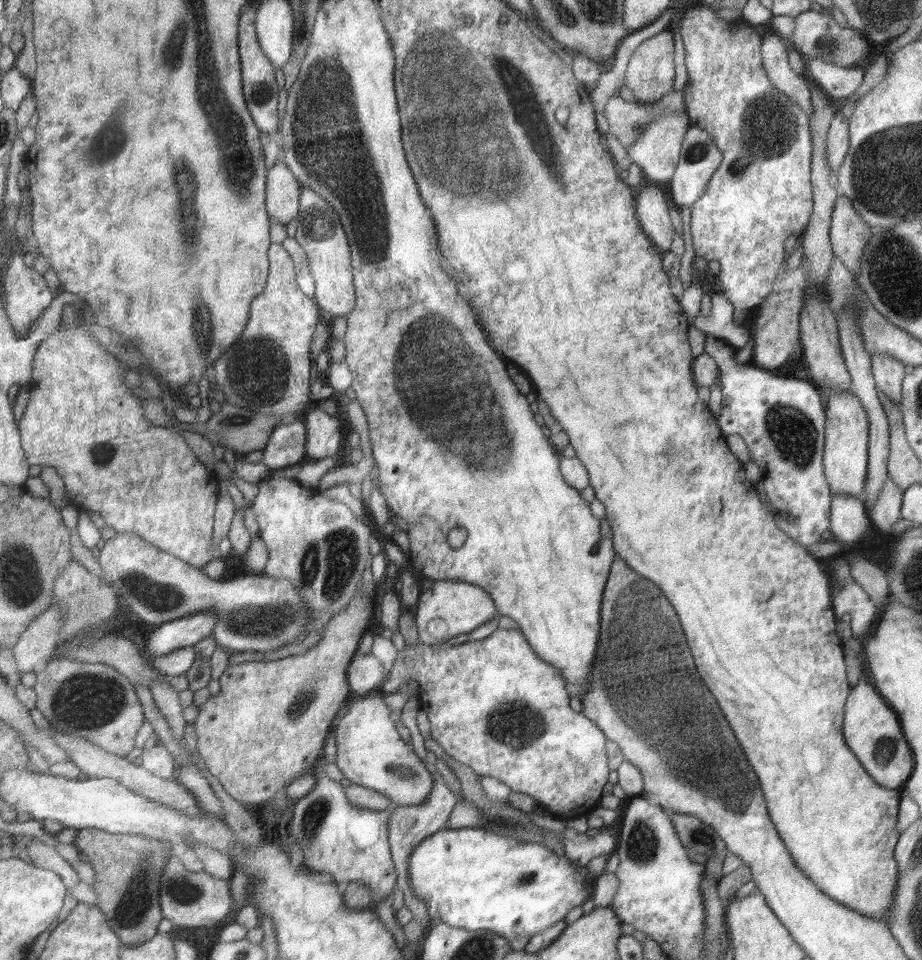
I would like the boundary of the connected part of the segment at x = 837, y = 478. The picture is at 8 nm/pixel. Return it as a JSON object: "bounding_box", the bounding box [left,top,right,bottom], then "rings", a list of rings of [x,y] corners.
{"bounding_box":[824,392,869,501],"rings":[[[830,392],[825,394],[826,427],[824,474],[832,495],[849,495],[864,501],[869,464],[868,414],[852,392]]]}

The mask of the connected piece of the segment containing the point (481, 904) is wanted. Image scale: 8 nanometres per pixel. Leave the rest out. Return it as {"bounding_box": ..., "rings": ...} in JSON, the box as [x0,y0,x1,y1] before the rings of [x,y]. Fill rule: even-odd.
{"bounding_box":[412,827,592,939],"rings":[[[466,827],[459,829],[442,829],[436,834],[425,838],[420,845],[416,847],[414,853],[412,853],[412,884],[416,890],[416,894],[422,900],[428,903],[428,907],[431,911],[431,916],[435,922],[446,922],[451,926],[457,928],[464,928],[466,930],[494,930],[498,934],[502,934],[505,938],[513,939],[517,936],[542,934],[544,930],[559,924],[560,921],[564,921],[566,916],[570,914],[570,910],[580,906],[583,907],[586,902],[592,900],[592,886],[586,882],[586,875],[577,872],[578,867],[582,867],[580,864],[572,861],[567,855],[558,856],[554,851],[552,844],[546,845],[540,842],[526,842],[526,840],[520,840],[516,836],[504,836],[502,834],[496,834],[494,830],[482,827]]]}

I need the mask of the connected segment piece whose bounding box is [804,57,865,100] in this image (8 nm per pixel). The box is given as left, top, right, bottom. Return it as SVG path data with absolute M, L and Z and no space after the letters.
M820 58L805 60L805 69L811 78L832 98L844 100L856 92L865 77L862 67L842 67Z

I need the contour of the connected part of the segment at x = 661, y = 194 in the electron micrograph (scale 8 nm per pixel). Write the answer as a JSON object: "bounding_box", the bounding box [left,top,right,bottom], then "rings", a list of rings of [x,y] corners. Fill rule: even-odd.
{"bounding_box":[637,181,675,253],"rings":[[[644,181],[637,191],[639,218],[644,230],[650,235],[662,253],[670,251],[675,228],[668,212],[668,198],[666,190],[660,184]]]}

